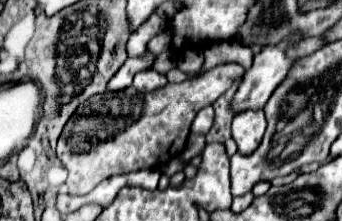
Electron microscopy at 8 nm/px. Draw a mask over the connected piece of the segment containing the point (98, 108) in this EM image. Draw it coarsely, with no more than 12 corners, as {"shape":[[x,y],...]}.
{"shape":[[221,64],[143,94],[103,92],[69,118],[67,192],[161,168],[197,112],[243,72]]}

